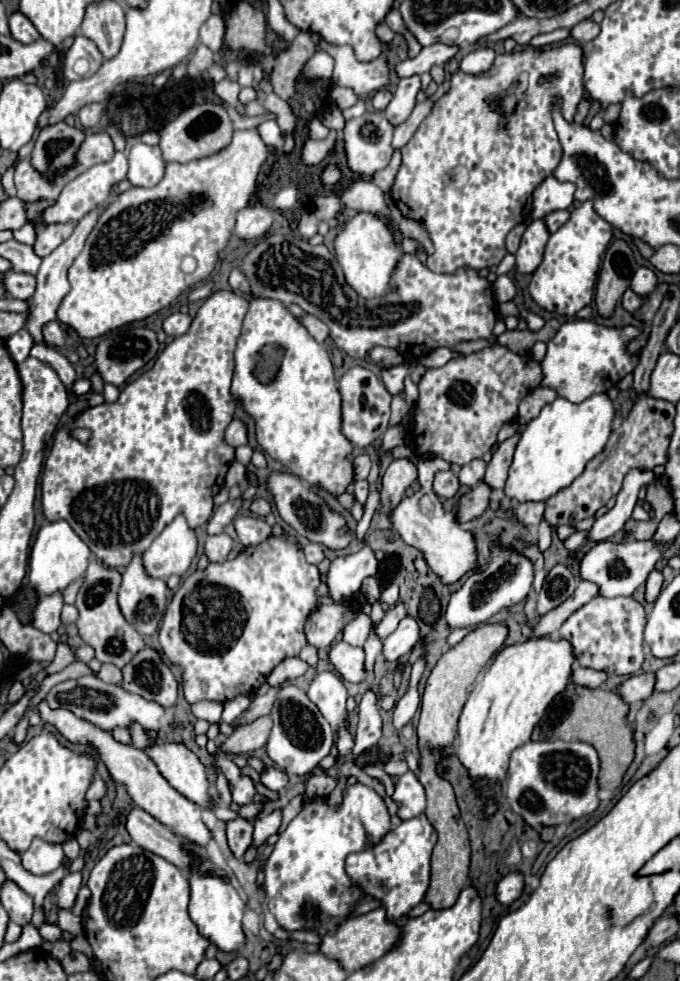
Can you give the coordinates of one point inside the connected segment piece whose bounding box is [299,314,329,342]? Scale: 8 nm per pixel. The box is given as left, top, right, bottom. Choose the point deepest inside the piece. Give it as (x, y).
(315, 327)

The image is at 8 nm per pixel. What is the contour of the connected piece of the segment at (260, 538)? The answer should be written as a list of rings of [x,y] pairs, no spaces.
[[[241,516],[241,518],[235,518],[233,524],[239,534],[239,542],[243,546],[257,546],[271,536],[271,526],[267,526],[267,522],[263,518]]]

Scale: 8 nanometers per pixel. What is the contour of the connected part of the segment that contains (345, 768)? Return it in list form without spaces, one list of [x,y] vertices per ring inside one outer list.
[[[321,672],[321,674],[317,674],[317,676],[313,678],[313,682],[311,682],[309,690],[307,690],[307,696],[309,696],[315,704],[317,704],[319,712],[325,716],[325,720],[327,720],[327,722],[331,724],[331,728],[333,728],[335,746],[337,746],[339,754],[344,757],[344,763],[339,769],[339,776],[351,776],[358,773],[359,781],[361,781],[362,784],[373,788],[383,799],[385,799],[386,791],[384,786],[377,779],[367,775],[355,764],[356,756],[354,756],[351,752],[351,746],[353,746],[353,736],[351,736],[349,728],[347,728],[347,718],[349,718],[349,712],[347,712],[347,706],[345,706],[345,702],[347,702],[347,688],[343,686],[343,682],[341,682],[335,674],[331,674],[331,672]]]

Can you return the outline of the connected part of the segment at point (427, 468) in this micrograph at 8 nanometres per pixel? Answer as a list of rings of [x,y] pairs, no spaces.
[[[437,456],[421,458],[419,464],[417,464],[419,490],[413,496],[403,498],[401,504],[393,510],[393,516],[391,516],[391,524],[399,532],[399,536],[409,546],[423,552],[429,568],[439,576],[439,580],[443,584],[455,584],[465,574],[479,570],[475,536],[457,522],[457,512],[445,512],[443,510],[439,496],[433,492],[435,474],[441,472],[441,470],[449,470],[449,468],[451,468],[451,464],[445,462],[443,458],[437,458]]]

